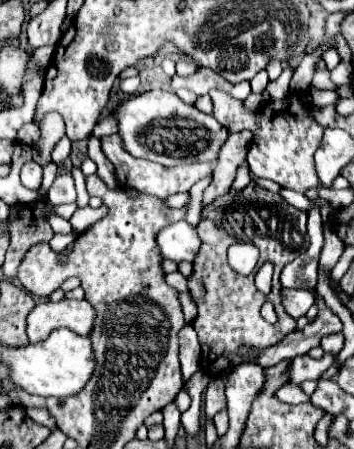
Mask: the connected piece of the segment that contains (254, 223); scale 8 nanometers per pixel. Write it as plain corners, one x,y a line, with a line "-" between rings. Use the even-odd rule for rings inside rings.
249,183
247,189
243,189
241,193
237,191
229,191
227,195
223,197
217,197
211,205
203,207
203,217
201,217
201,223
197,225
197,233
203,241
201,245
201,251
199,251
199,257
195,259
195,271
189,279
189,289
191,289
191,295
193,299
197,301
197,307
199,307
199,315
195,317
193,321
193,327
199,335
199,343
201,343
201,367
205,373
209,373
211,377
223,373
225,369
229,367
235,367
235,365
241,365
243,359
237,355
237,349
241,345
251,345
253,349
261,351
265,347
271,347
275,343
279,343
285,335
289,335
291,331
295,331
297,323
295,319
288,315
283,306
281,305
281,284
279,281
279,275
281,271
289,261
293,261
299,253
303,253
309,245
309,237
307,237
307,213
305,211
299,211
291,205
287,205
279,195
271,193
271,191
265,191
261,189
259,185
255,183
-
229,239
237,239
237,241
247,241
247,243
253,243
259,251
261,251
261,265
263,263
273,263
275,267
275,273
273,273
273,283
275,283
275,289
271,289
269,295
261,295
261,291
257,291
255,283
253,283
253,275
239,275
235,273
229,263
227,263
227,247
229,247
-
263,303
273,303
275,307
275,313
277,313
277,323
271,325
267,323
261,316
261,307

